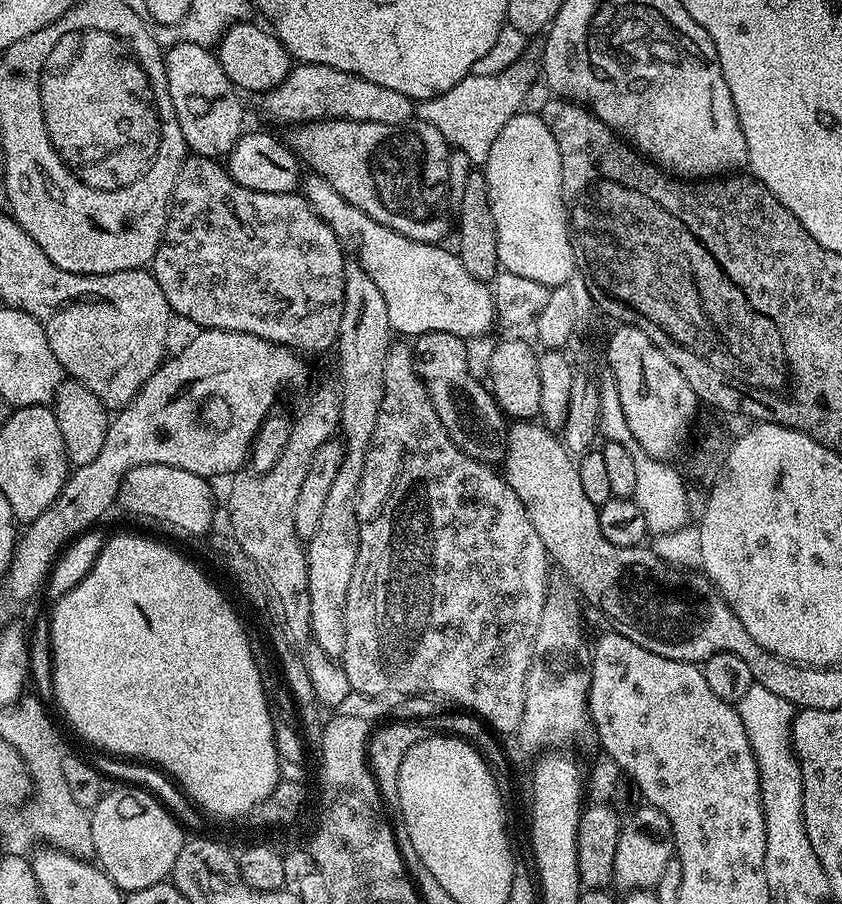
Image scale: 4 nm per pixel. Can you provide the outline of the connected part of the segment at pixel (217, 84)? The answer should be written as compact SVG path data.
M181 39L163 53L164 83L170 90L170 102L182 126L185 149L198 156L227 157L246 131L241 93L226 78L211 47Z

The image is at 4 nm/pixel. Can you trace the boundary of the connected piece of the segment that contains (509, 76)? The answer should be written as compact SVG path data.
M526 52L519 57L514 63L496 75L478 76L469 74L466 79L456 83L450 90L435 96L433 99L421 100L416 106L417 119L425 121L428 125L434 126L451 147L462 150L464 154L469 155L473 165L482 166L487 163L489 158L490 147L496 141L501 128L523 107L522 102L525 100L534 80L539 77L540 64L536 55L532 52Z

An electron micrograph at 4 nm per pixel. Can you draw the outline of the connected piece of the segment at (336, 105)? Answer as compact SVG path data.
M297 63L282 83L263 93L260 108L272 120L295 126L315 120L353 120L354 122L382 122L386 126L406 124L414 116L413 101L398 90L366 82L366 78L346 70L334 70L321 64Z

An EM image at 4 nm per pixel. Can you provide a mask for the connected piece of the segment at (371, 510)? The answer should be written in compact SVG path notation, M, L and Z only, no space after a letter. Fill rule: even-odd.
M393 342L386 356L386 378L384 379L382 406L378 410L378 422L374 426L374 434L366 454L366 466L362 470L362 482L360 483L360 493L356 503L358 506L358 522L360 523L360 549L358 550L358 562L354 562L354 578L350 578L350 594L346 594L346 618L344 619L346 622L346 646L342 657L342 667L353 692L361 692L363 695L377 698L387 698L386 696L390 695L391 692L397 692L400 696L420 696L423 692L433 692L436 696L445 696L446 699L453 700L456 703L453 705L479 716L489 728L497 733L515 733L522 722L522 706L526 702L526 678L532 661L534 634L538 634L538 622L542 619L544 595L548 592L550 583L550 577L548 577L550 561L546 546L542 546L542 538L538 538L538 530L534 530L534 525L530 523L530 518L526 514L522 502L518 502L518 494L514 494L514 490L510 490L510 486L504 481L503 475L497 469L495 472L492 468L495 467L489 466L485 461L475 460L473 456L468 456L453 442L446 430L446 426L442 426L442 418L438 418L438 410L434 410L434 402L426 390L424 379L418 374L413 345L408 342Z

